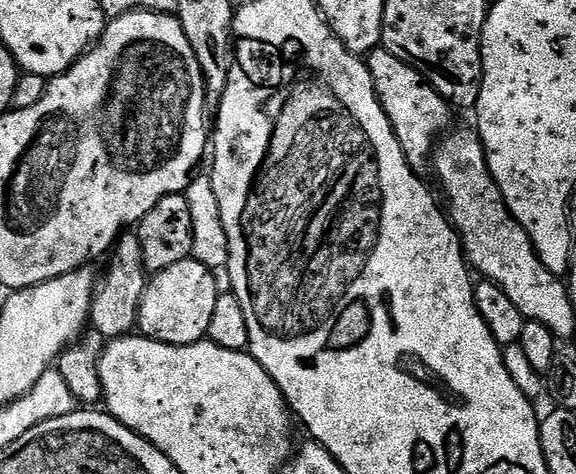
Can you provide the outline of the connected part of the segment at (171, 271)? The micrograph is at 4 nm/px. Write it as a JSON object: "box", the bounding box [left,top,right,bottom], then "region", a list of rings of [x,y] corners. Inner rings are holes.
{"box":[137,259,218,345],"region":[[[193,259],[172,263],[172,267],[153,274],[147,280],[146,290],[142,292],[140,299],[137,332],[143,337],[151,337],[154,341],[168,343],[169,345],[191,345],[201,341],[210,332],[212,310],[216,307],[218,294],[216,279],[212,279],[212,271],[208,271],[208,267],[204,267],[204,263]]]}

